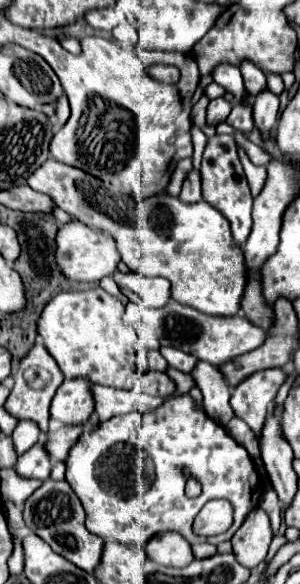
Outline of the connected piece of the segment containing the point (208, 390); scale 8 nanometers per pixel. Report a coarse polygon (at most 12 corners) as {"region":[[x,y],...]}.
{"region":[[198,361],[190,373],[204,395],[206,413],[226,425],[230,385],[222,371]]}

